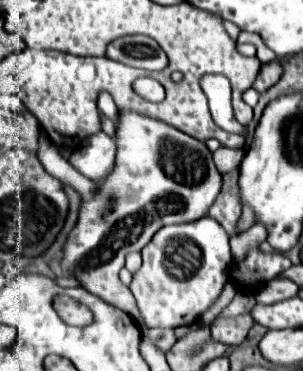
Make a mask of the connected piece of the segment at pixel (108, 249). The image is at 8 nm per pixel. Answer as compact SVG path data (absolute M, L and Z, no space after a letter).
M120 112L120 122L116 128L116 166L112 174L100 184L98 194L90 200L82 202L80 218L76 228L70 232L68 242L64 246L64 268L82 282L82 288L94 292L104 302L124 310L136 322L140 322L140 312L136 308L136 300L132 292L118 280L118 272L124 268L124 258L128 252L142 250L150 238L166 224L182 224L194 222L208 214L208 208L214 204L216 196L222 188L222 174L218 172L212 152L204 142L152 118L146 118L136 112Z

